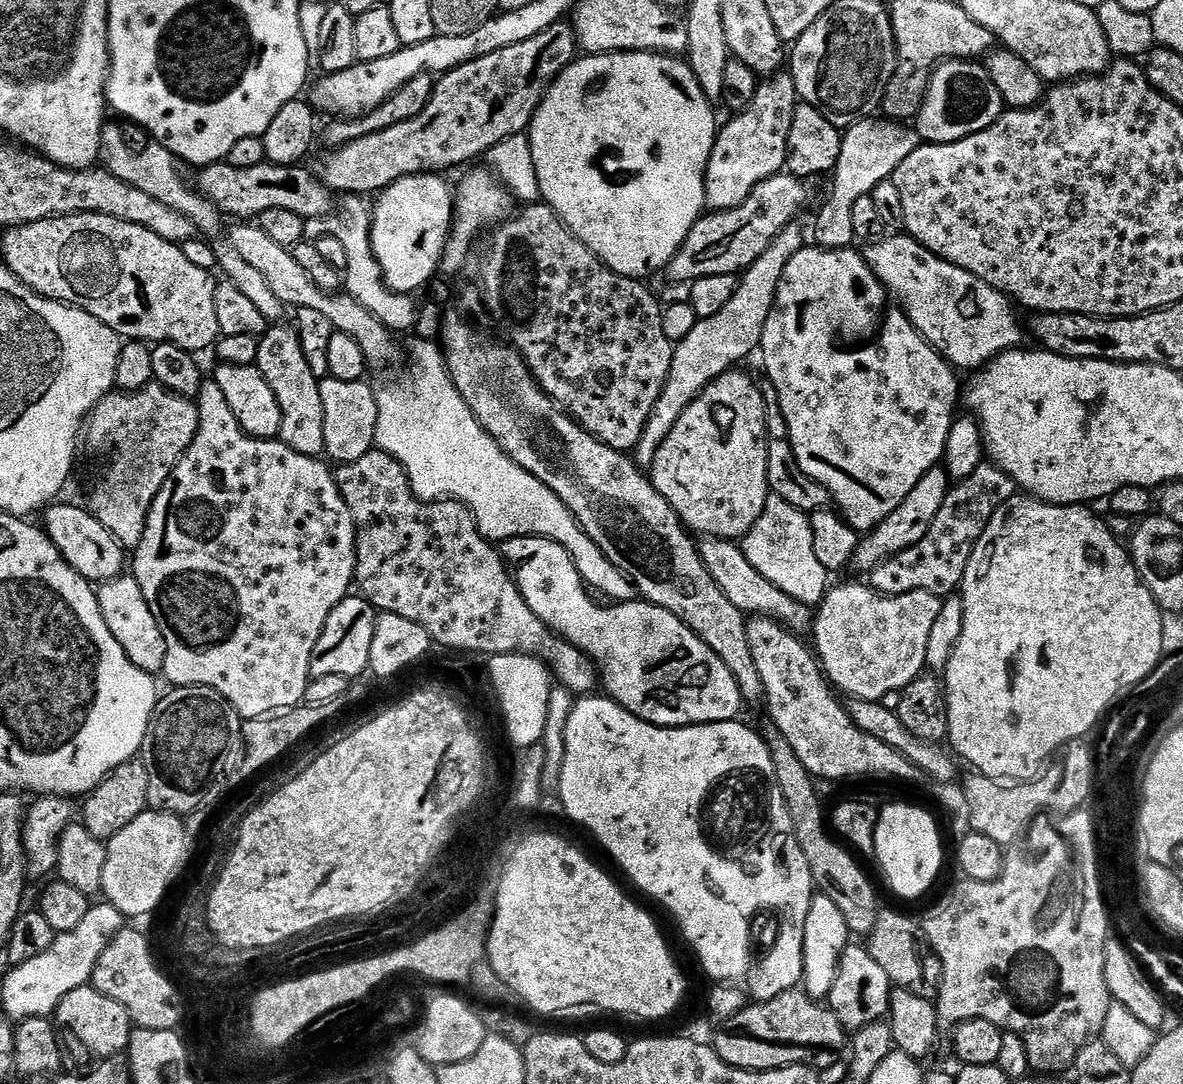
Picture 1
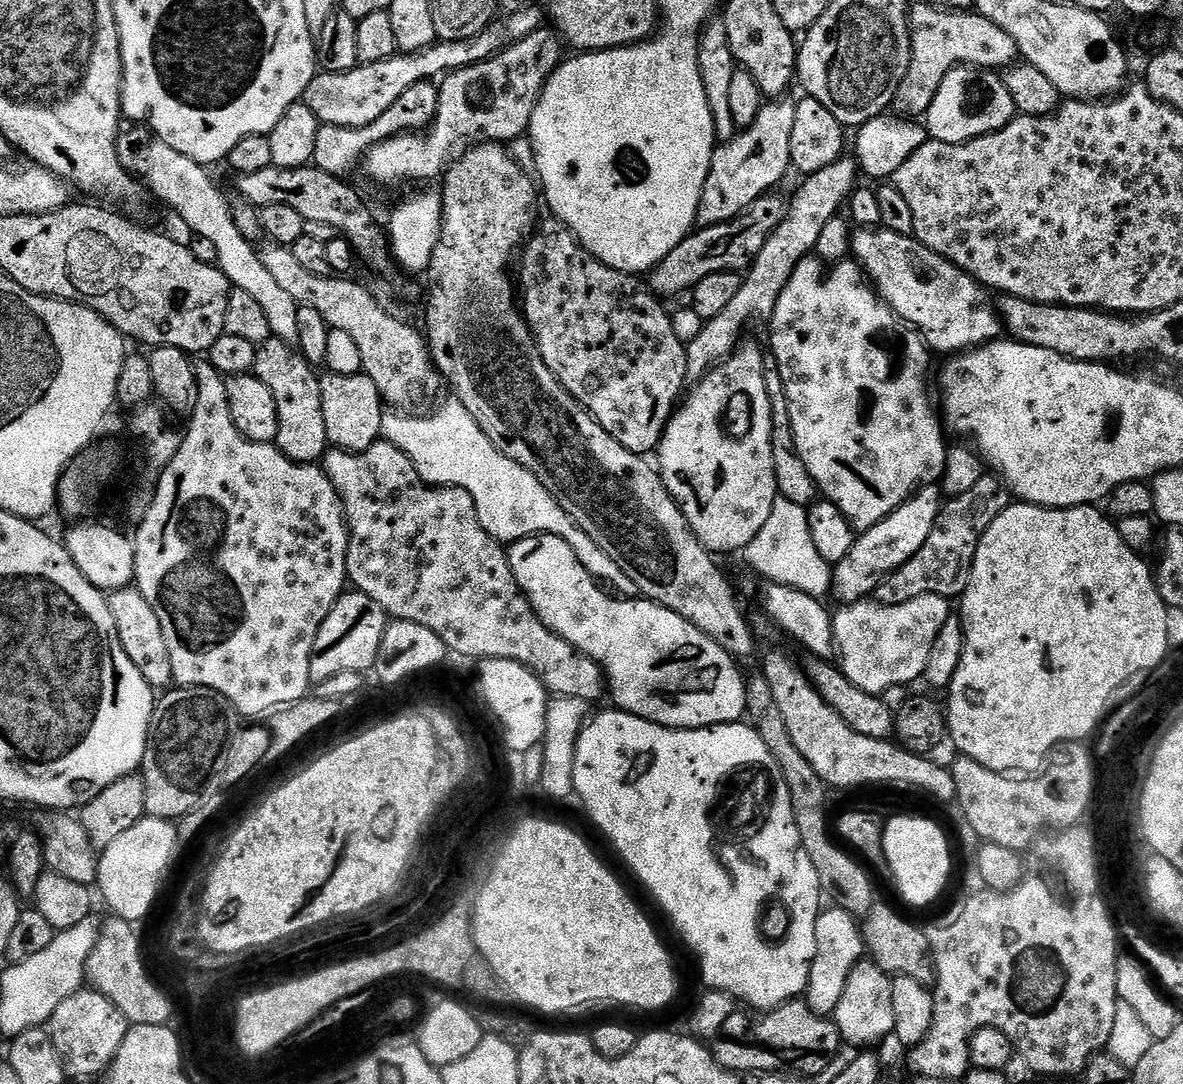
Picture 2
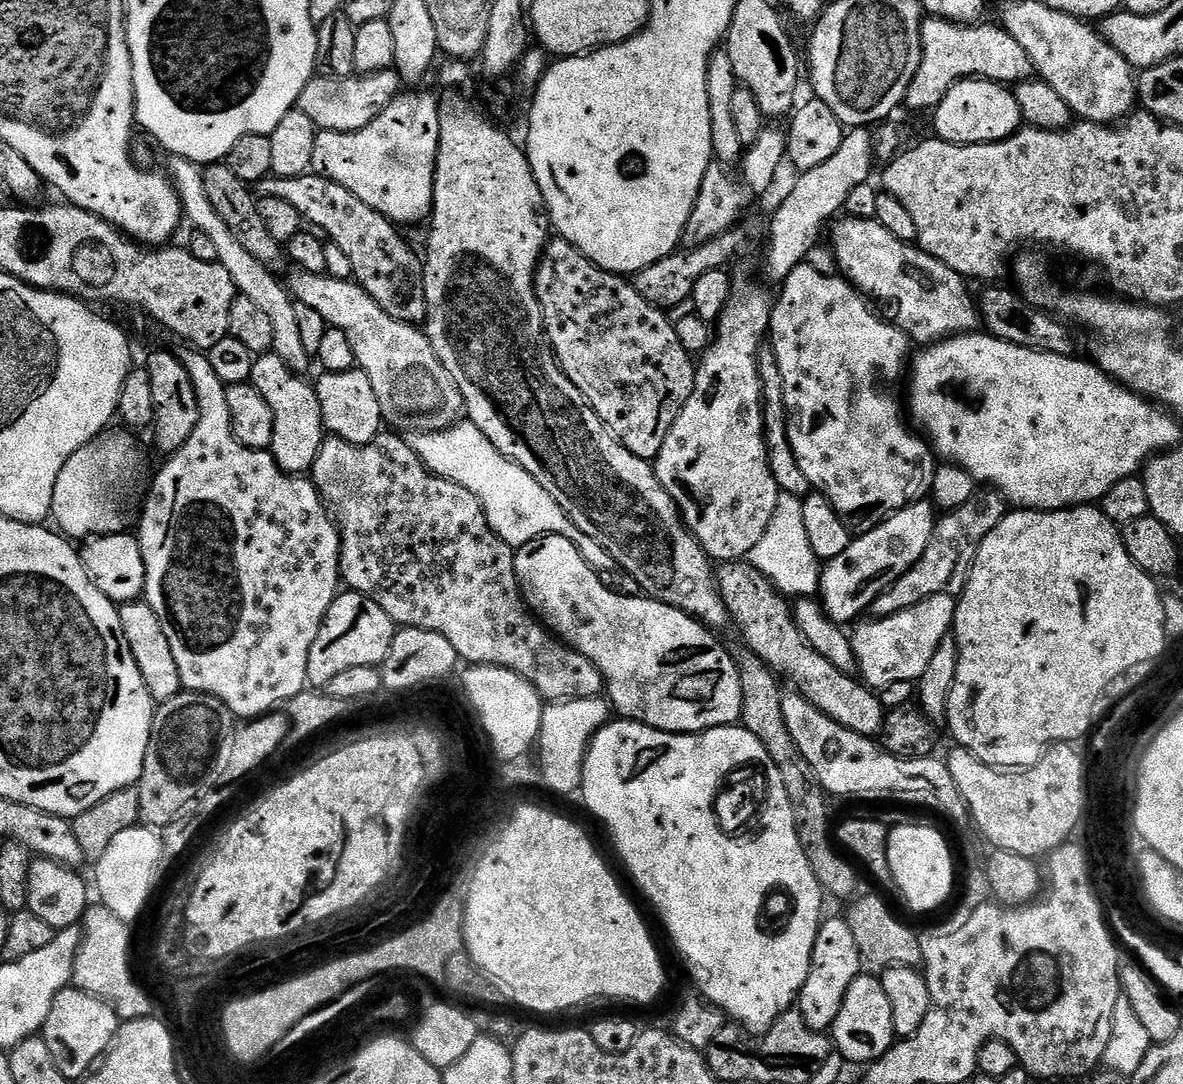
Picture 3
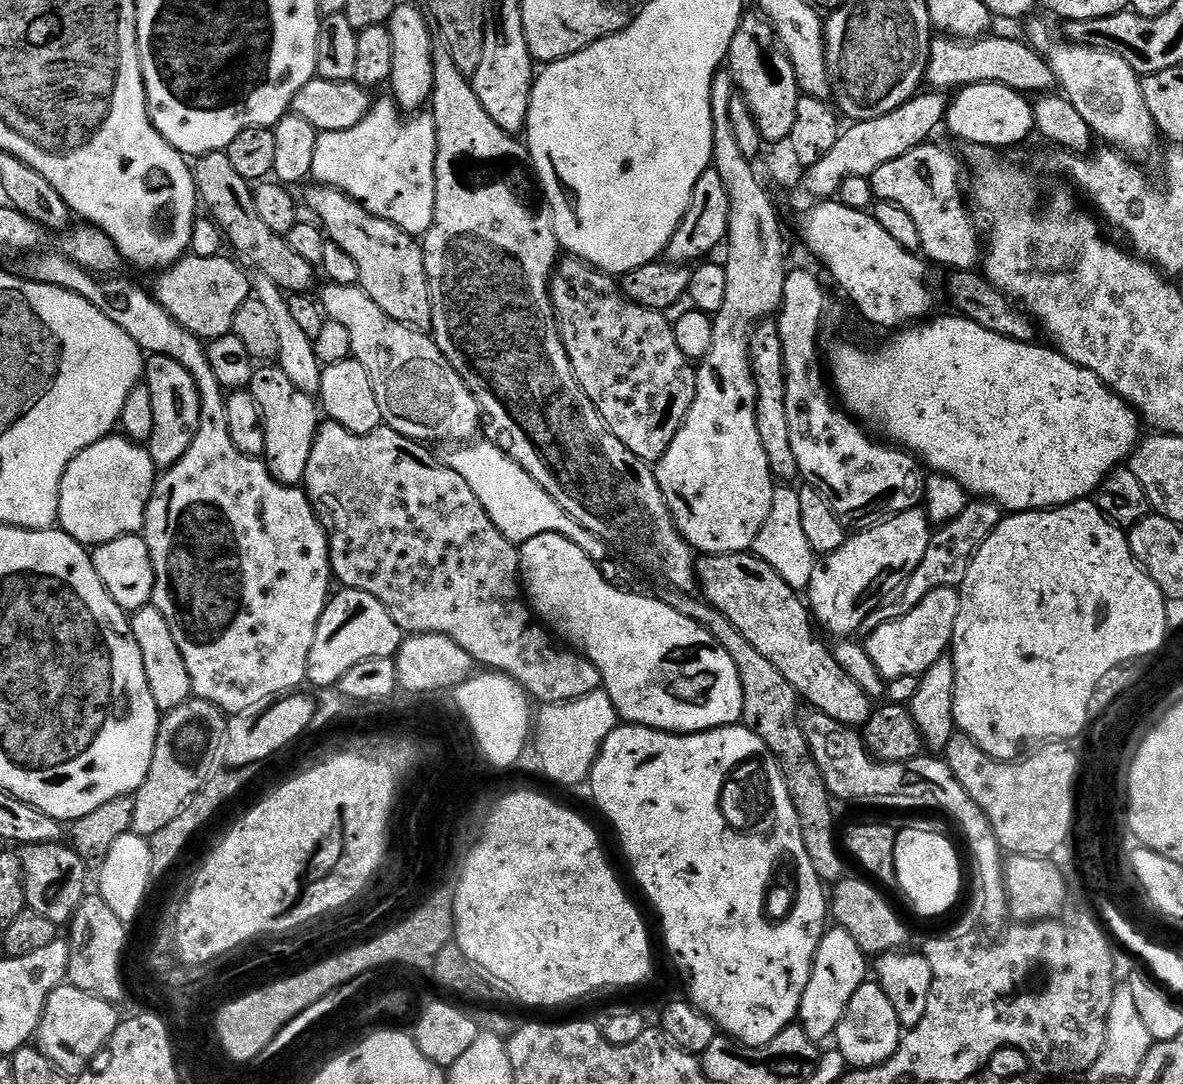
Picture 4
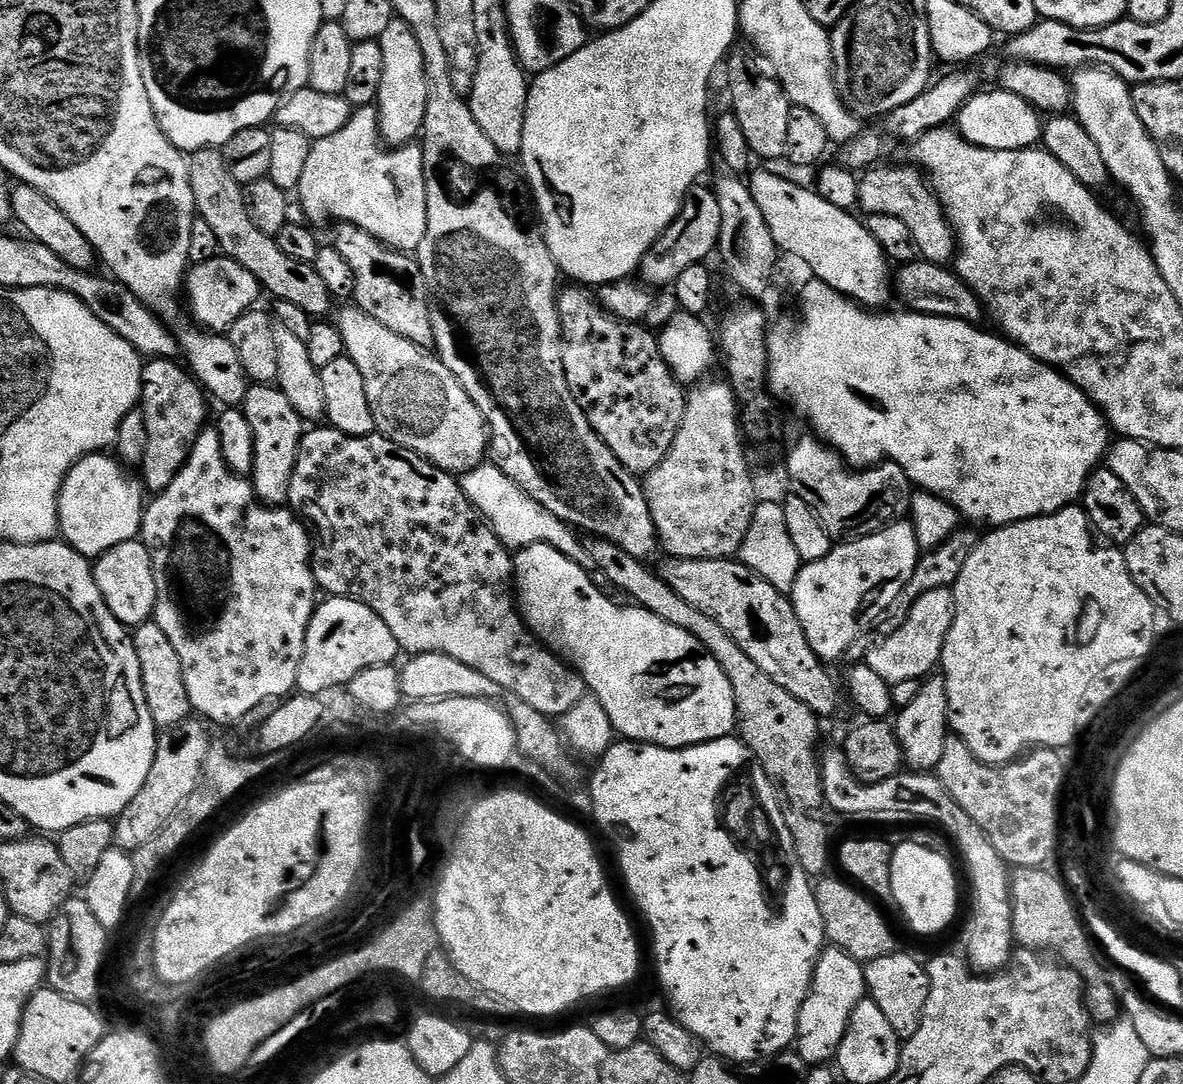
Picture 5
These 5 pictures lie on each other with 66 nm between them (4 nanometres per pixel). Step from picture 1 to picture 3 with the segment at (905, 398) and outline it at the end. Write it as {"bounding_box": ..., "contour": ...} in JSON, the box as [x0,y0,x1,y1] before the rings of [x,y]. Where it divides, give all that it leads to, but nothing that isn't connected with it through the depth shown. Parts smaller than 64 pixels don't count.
{"bounding_box":[770,262,936,532],"contour":[[[805,262],[782,281],[781,288],[784,289],[780,296],[778,292],[772,306],[770,351],[776,356],[778,370],[782,370],[794,458],[798,458],[798,466],[802,466],[809,485],[822,493],[834,510],[850,520],[852,516],[851,523],[860,532],[869,532],[882,518],[925,499],[934,486],[936,453],[927,439],[910,427],[901,401],[899,404],[890,393],[883,392],[879,384],[879,380],[896,380],[903,372],[905,375],[910,360],[910,338],[901,328],[889,324],[883,315],[875,316],[873,305],[843,275],[826,277]]]}

